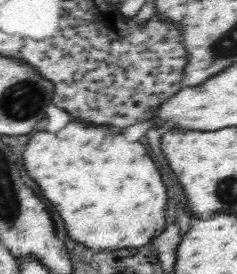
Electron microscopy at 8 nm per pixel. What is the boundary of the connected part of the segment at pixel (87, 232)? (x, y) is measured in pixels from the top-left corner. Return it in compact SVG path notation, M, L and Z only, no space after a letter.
M72 117L67 126L61 130L38 131L33 134L26 146L25 166L29 170L28 174L31 174L31 178L35 179L35 182L39 182L41 190L45 190L45 198L49 198L53 202L55 210L61 214L61 218L65 222L65 227L69 230L69 236L73 240L79 240L79 242L83 242L83 244L87 244L87 247L90 246L93 249L110 248L113 250L125 248L125 246L145 246L168 228L167 210L170 209L171 201L169 202L169 194L167 194L167 184L163 182L159 166L155 164L155 160L147 152L147 148L149 147L137 138L136 142L128 142L127 138L121 132L113 132L111 126L110 122L98 122L97 119Z

